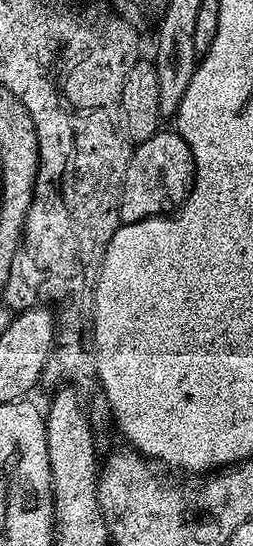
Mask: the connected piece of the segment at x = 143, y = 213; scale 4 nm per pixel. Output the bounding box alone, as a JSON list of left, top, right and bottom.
[121,129,193,223]

